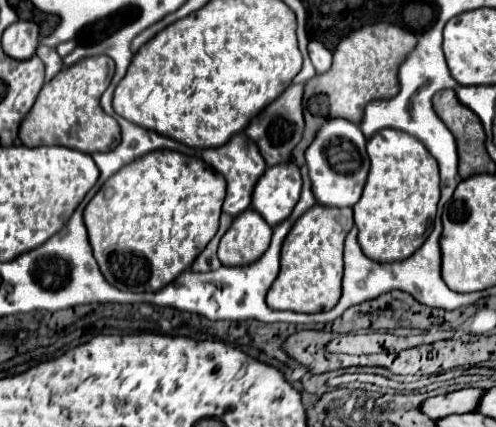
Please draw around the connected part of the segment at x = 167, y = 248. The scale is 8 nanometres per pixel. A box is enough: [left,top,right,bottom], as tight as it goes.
[83,150,225,292]

